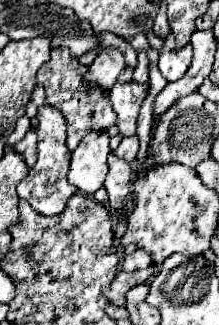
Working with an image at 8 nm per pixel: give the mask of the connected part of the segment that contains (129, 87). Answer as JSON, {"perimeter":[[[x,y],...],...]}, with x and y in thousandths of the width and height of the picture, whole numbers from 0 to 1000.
{"perimeter":[[[616,249],[525,255],[498,274],[498,305],[534,348],[534,391],[553,403],[553,422],[616,415],[626,403],[616,378],[626,378],[644,317],[662,311],[671,286],[680,286],[680,262],[644,262]]]}

